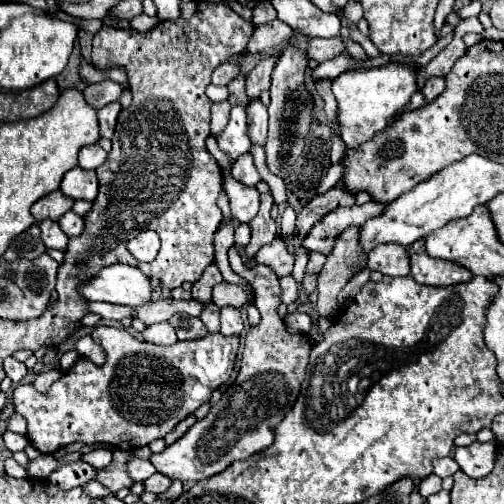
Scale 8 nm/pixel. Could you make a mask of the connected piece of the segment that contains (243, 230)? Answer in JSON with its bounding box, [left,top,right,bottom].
[234,224,252,248]

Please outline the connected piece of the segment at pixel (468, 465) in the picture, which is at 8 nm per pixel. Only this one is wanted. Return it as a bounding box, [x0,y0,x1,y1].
[454,442,496,478]

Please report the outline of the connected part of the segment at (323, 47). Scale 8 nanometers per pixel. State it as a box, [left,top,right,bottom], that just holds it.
[308,38,344,62]

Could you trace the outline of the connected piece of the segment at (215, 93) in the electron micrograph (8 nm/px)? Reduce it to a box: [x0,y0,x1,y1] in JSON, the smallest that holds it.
[206,84,228,102]

